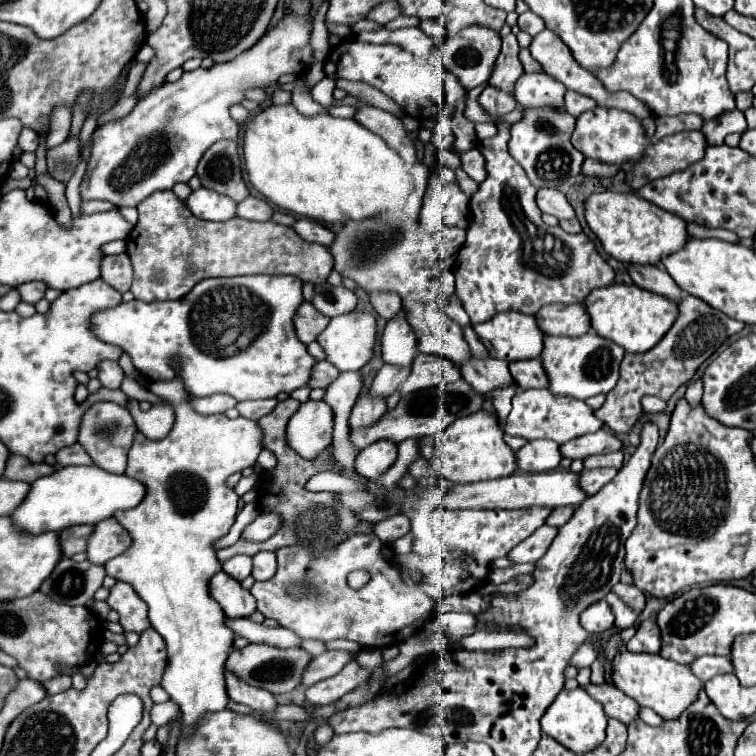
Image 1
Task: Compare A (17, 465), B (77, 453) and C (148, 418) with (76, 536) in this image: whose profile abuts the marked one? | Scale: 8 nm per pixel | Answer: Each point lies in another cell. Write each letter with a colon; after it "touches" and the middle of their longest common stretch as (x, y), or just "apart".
A: apart
B: apart
C: apart

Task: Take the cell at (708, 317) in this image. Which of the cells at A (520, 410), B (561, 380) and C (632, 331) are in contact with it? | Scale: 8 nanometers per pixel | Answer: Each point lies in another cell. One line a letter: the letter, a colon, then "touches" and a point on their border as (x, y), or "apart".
A: touches (599, 419)
B: touches (619, 375)
C: touches (661, 337)

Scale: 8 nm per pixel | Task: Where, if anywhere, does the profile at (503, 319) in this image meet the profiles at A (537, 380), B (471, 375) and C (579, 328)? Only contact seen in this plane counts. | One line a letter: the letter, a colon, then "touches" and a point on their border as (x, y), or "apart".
A: touches (524, 359)
B: touches (499, 358)
C: touches (538, 325)

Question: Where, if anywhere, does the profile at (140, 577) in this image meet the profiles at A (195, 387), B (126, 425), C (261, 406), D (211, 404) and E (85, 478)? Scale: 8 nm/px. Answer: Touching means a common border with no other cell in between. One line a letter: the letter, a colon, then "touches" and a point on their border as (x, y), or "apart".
A: touches (171, 379)
B: touches (128, 451)
C: touches (248, 418)
D: touches (202, 412)
E: touches (141, 501)

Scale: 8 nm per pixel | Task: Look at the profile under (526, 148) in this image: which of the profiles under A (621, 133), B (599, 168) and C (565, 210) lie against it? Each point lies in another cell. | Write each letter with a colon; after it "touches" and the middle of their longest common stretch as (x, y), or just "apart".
A: touches (572, 142)
B: touches (582, 164)
C: touches (548, 187)

